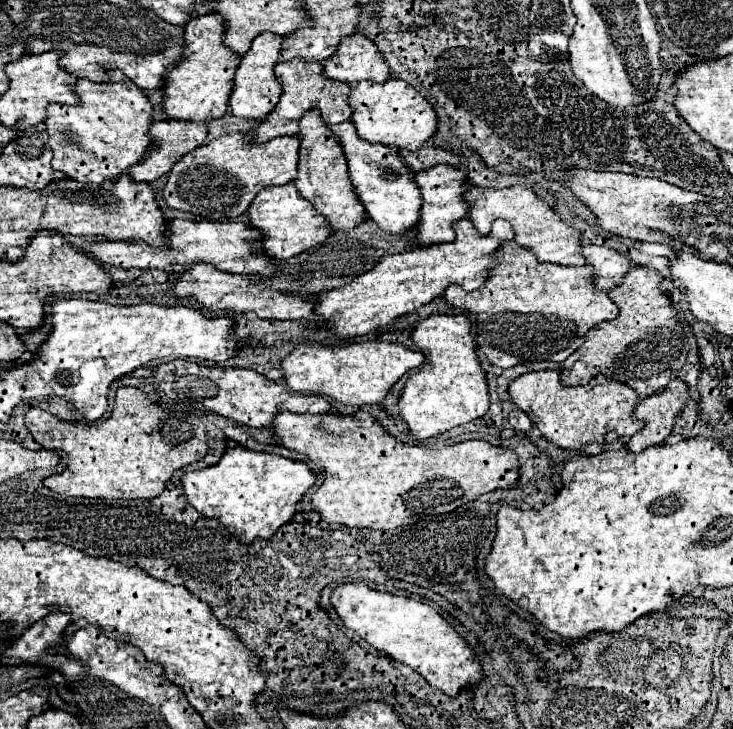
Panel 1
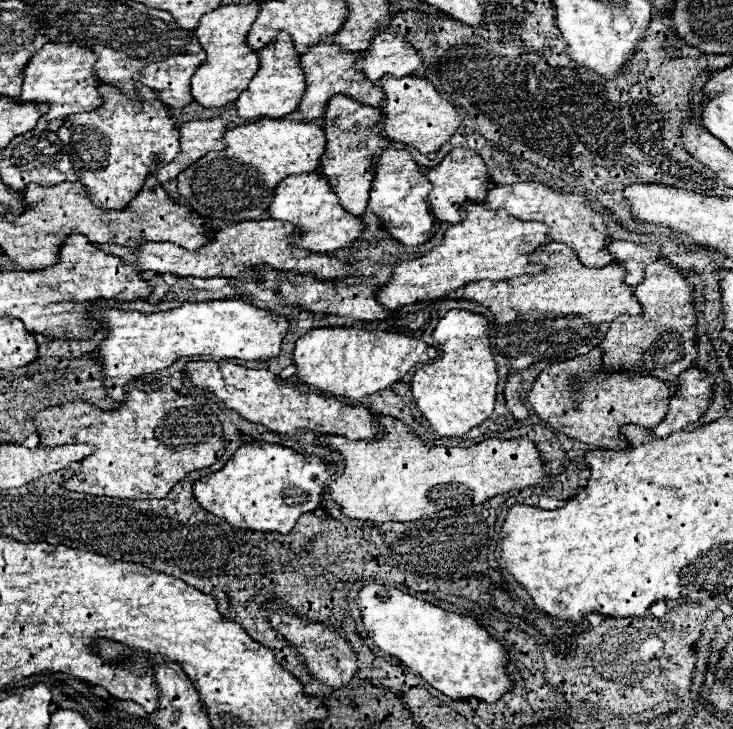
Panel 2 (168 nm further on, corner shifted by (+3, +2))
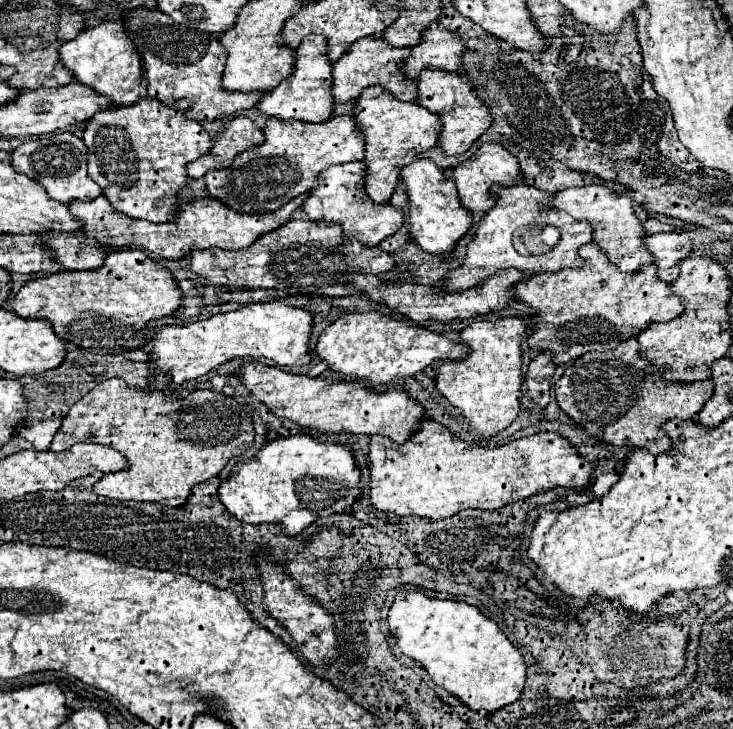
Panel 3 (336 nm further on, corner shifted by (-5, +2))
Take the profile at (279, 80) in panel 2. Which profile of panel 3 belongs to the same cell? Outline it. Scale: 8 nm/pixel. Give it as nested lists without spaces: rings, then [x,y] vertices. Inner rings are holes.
[[[312,35],[306,37],[300,47],[296,49],[296,61],[294,61],[294,71],[288,79],[284,79],[278,87],[272,91],[266,91],[262,99],[256,103],[256,109],[262,111],[268,117],[276,117],[282,121],[308,121],[308,123],[322,123],[324,119],[330,119],[332,115],[332,63],[326,57],[326,39]]]

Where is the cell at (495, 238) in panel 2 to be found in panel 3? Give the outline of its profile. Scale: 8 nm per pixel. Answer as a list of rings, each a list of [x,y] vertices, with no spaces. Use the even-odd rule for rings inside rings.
[[[526,183],[500,187],[500,191],[492,189],[492,195],[496,195],[496,205],[478,223],[474,239],[466,245],[466,257],[462,265],[450,269],[438,287],[444,287],[444,291],[464,291],[464,287],[472,287],[480,279],[486,279],[500,269],[518,269],[526,275],[534,275],[562,271],[568,267],[582,267],[584,261],[578,257],[578,249],[592,241],[592,225],[580,223],[564,211],[538,211],[540,199],[544,199],[544,191]],[[546,225],[552,225],[560,231],[556,245],[544,243],[542,229]]]

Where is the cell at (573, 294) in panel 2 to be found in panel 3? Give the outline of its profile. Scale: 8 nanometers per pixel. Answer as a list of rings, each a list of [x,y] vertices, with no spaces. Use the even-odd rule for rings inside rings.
[[[592,243],[580,247],[580,257],[584,259],[580,269],[538,273],[514,287],[516,299],[534,309],[532,335],[528,337],[530,349],[552,353],[556,365],[578,359],[588,351],[612,351],[622,341],[634,337],[638,329],[670,321],[682,313],[680,297],[658,279],[652,263],[634,273],[622,273]]]

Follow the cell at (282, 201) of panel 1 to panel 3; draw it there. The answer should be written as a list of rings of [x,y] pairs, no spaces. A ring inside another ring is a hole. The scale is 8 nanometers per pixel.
[[[360,161],[328,167],[326,171],[320,173],[318,187],[310,189],[308,197],[304,199],[302,211],[312,221],[340,223],[342,231],[344,231],[344,241],[352,241],[356,237],[362,245],[374,247],[382,239],[386,239],[388,235],[396,233],[402,227],[404,219],[402,219],[400,209],[390,207],[390,205],[374,205],[374,203],[368,203],[368,199],[364,199],[364,193],[362,193],[364,177],[362,177],[362,173],[364,173],[364,163],[360,163]]]

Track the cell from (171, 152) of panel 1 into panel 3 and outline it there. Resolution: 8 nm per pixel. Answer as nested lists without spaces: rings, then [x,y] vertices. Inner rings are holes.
[[[238,115],[224,125],[224,129],[218,133],[218,137],[212,143],[212,149],[206,155],[196,159],[194,163],[188,163],[186,167],[188,177],[198,179],[198,177],[204,177],[204,173],[210,169],[228,167],[228,163],[240,151],[252,145],[258,145],[260,141],[264,141],[264,137],[262,137],[262,131],[254,125],[254,121],[244,115]]]

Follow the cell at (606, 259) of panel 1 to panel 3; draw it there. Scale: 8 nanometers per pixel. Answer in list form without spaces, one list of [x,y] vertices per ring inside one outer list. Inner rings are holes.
[[[674,231],[670,233],[654,233],[644,237],[644,247],[652,255],[652,261],[658,267],[658,277],[664,283],[672,283],[676,279],[676,263],[684,257],[688,257],[692,249],[692,241],[684,235],[678,235]]]

